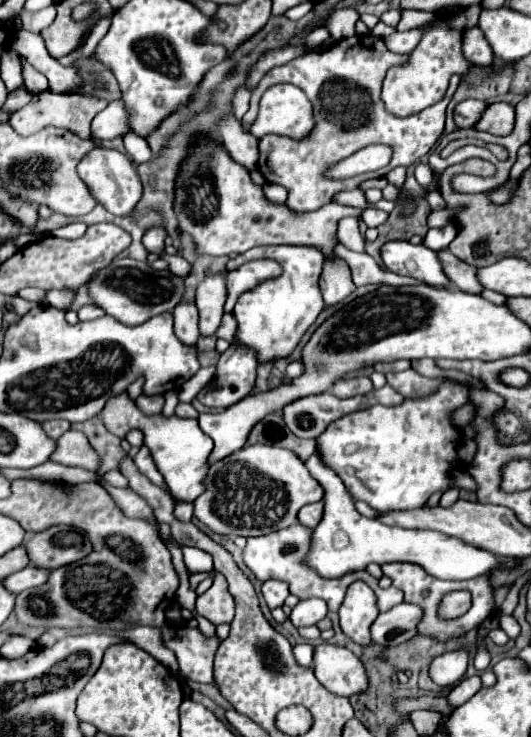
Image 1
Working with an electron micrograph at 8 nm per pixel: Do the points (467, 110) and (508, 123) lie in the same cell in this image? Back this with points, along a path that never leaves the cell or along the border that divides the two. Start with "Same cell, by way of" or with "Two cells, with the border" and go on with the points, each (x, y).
Two cells, with the border (473, 128), (473, 126), (478, 122), (478, 119), (480, 119), (482, 111), (485, 111), (486, 107), (488, 107), (489, 105)

